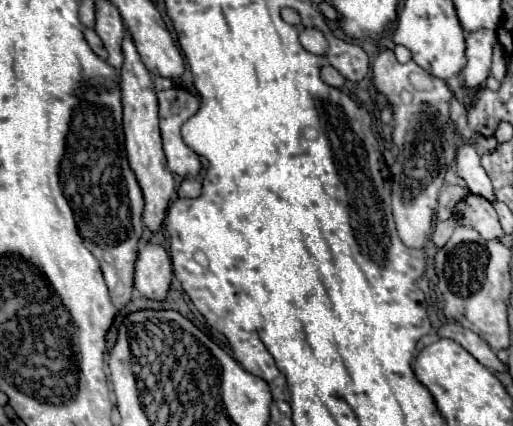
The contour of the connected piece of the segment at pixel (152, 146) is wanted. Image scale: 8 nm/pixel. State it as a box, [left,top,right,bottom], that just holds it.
[120,35,174,233]

